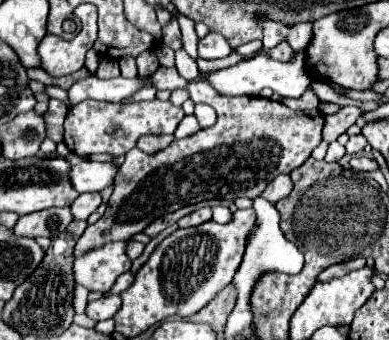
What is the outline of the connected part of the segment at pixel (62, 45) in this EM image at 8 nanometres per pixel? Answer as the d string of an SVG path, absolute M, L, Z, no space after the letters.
M90 18L90 24L82 26L82 30L72 40L62 40L58 36L46 36L38 44L40 68L52 76L60 78L76 72L84 66L84 56L92 48L96 40L96 18Z

